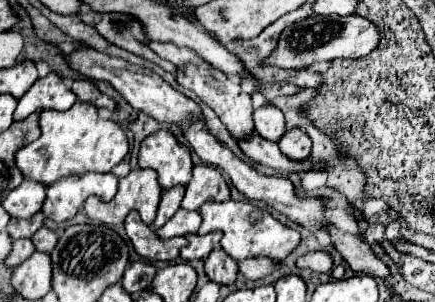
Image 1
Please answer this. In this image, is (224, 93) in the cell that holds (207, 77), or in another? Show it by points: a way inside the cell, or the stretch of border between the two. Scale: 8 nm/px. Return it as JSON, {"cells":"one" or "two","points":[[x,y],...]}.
{"cells":"one","points":[[217,84]]}

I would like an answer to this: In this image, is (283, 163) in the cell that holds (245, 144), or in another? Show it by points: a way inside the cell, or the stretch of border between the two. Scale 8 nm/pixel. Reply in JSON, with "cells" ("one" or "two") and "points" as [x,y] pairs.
{"cells":"one","points":[[273,161]]}

